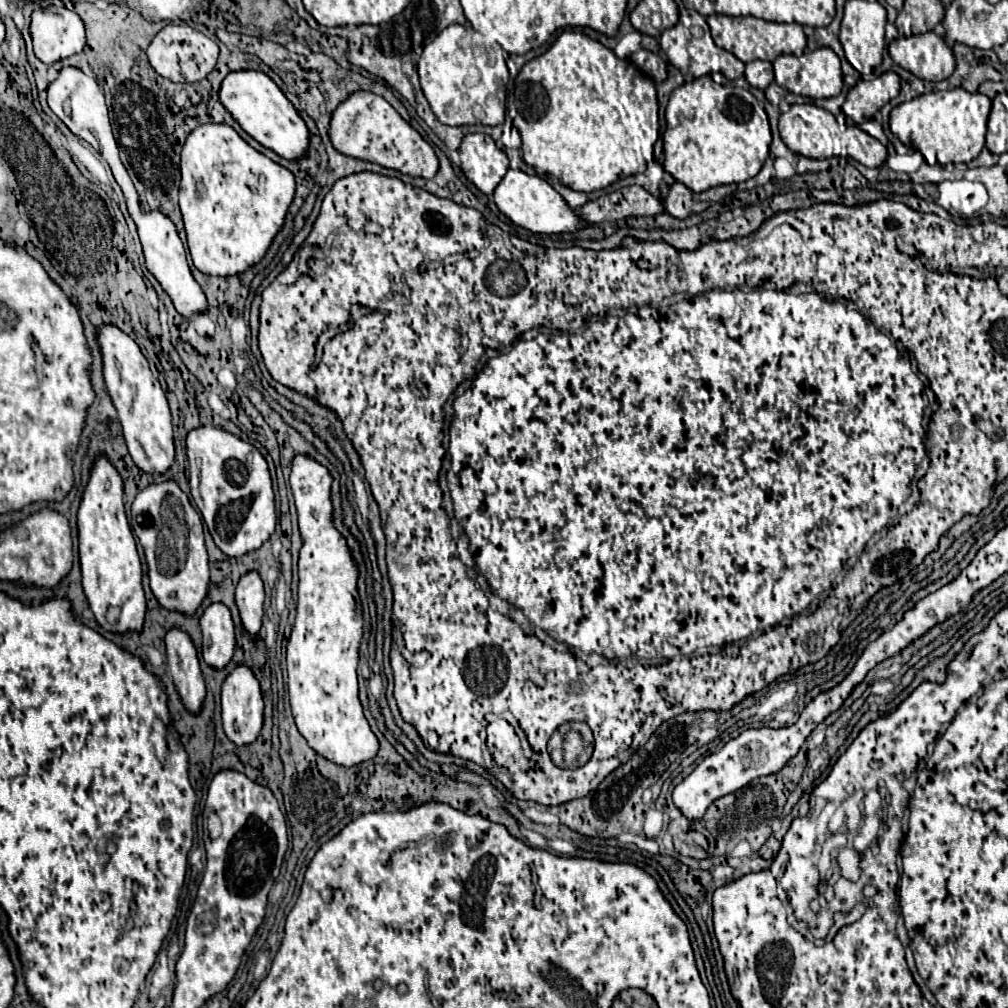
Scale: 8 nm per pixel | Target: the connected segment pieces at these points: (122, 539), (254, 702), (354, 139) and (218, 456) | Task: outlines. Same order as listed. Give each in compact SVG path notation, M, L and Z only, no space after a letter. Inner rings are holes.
M105 453L95 457L93 469L89 473L87 487L83 491L79 511L77 511L77 529L79 529L79 563L83 571L83 589L89 601L91 611L99 625L107 631L139 631L145 617L145 595L141 587L141 561L135 547L135 537L131 533L125 505L123 505L123 479L117 467L107 459ZM109 605L119 607L119 617L115 623L105 621L105 611Z
M239 663L221 685L221 721L225 735L235 745L253 743L263 727L263 711L265 711L265 703L255 673L245 663Z
M357 91L335 109L329 137L335 149L345 155L379 163L413 177L431 179L439 171L439 159L433 147L405 119L401 119L401 115L383 97L367 91Z
M217 427L191 429L185 443L191 495L217 547L229 557L241 557L259 549L271 537L277 523L271 473L265 457L251 443Z

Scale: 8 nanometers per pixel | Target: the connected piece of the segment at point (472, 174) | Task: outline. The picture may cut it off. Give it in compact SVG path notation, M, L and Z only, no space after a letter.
M485 133L467 135L467 139L463 139L459 147L459 155L461 169L467 175L467 179L487 197L493 197L495 187L503 181L503 175L509 171L507 155Z

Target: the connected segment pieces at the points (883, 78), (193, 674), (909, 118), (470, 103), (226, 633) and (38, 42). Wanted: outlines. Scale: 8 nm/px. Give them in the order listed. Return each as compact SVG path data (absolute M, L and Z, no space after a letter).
M887 71L873 81L859 81L849 93L842 106L842 112L852 117L856 124L871 119L887 101L899 95L901 79L897 73Z
M171 627L165 635L165 647L167 647L169 673L175 681L175 687L185 707L191 713L199 713L201 703L205 699L205 683L199 669L193 639L185 631Z
M961 87L947 91L931 91L893 107L889 127L903 145L921 151L929 165L969 163L981 153L985 145L989 111L991 99L987 95L969 93Z
M449 25L443 29L425 49L417 63L421 89L437 115L445 125L499 125L505 117L505 95L509 71L499 45L485 45L483 37L471 25Z
M211 603L203 611L199 627L203 631L203 659L211 667L225 667L235 651L233 619L227 605Z
M47 7L31 15L31 37L37 59L51 65L85 47L85 25L75 11Z

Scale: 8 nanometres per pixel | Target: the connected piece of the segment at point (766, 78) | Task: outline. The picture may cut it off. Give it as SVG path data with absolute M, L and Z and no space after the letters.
M751 61L745 67L745 77L753 87L765 89L773 81L773 67L769 61Z

